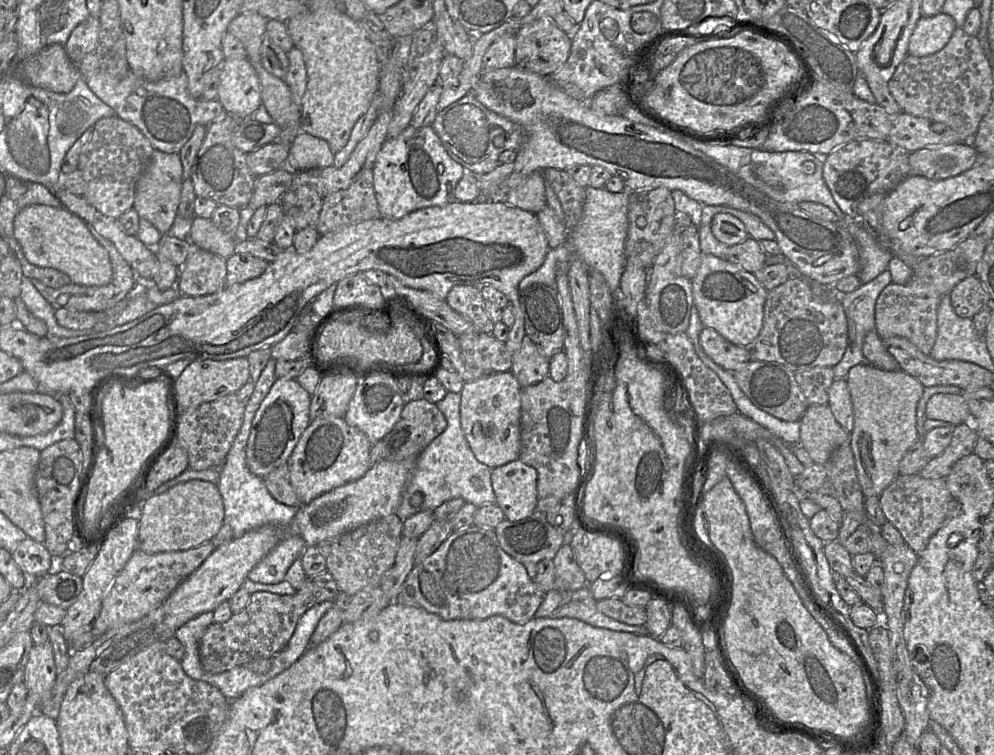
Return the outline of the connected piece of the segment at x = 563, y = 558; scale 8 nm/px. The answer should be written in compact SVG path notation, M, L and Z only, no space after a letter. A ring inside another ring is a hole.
M562 545L553 558L555 567L554 590L576 591L588 585L570 545Z

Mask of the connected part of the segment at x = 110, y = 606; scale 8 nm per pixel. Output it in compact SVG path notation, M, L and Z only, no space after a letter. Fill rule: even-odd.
M211 541L188 550L156 554L147 554L136 549L103 600L101 610L92 624L94 635L98 638L109 630L135 622L153 609L162 606L177 586L192 574L215 549Z

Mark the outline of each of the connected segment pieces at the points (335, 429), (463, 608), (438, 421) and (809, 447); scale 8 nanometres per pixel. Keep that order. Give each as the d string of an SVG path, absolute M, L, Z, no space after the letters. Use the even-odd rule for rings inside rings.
M344 417L312 420L288 459L290 482L300 504L308 504L326 492L362 478L370 469L372 446L368 437L359 429L350 426Z
M471 525L453 531L434 553L415 564L396 601L422 608L444 620L484 620L500 615L514 623L525 623L534 618L545 594L528 576L526 568L501 548L494 529Z
M424 398L406 403L399 420L382 439L385 460L417 459L446 427L446 418L435 403Z
M828 404L809 405L799 421L799 443L807 451L814 463L826 463L834 450L849 439L850 433L838 423Z

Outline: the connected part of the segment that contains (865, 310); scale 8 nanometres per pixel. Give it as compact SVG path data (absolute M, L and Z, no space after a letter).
M888 270L856 290L840 294L840 302L848 323L848 345L842 359L832 367L834 380L846 379L849 370L866 362L863 343L866 335L875 330L875 305L881 291L892 282Z

